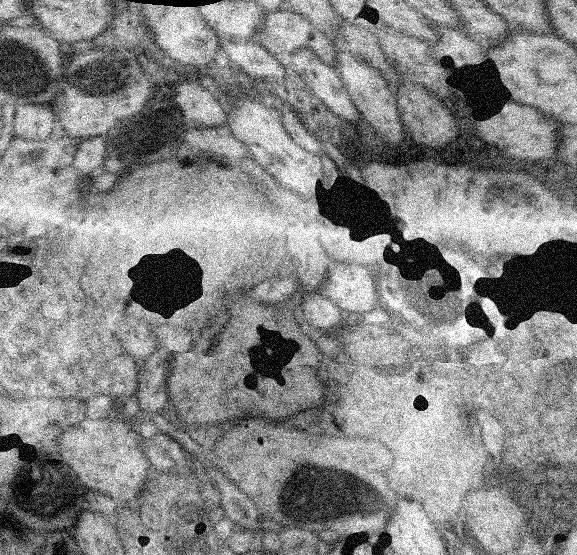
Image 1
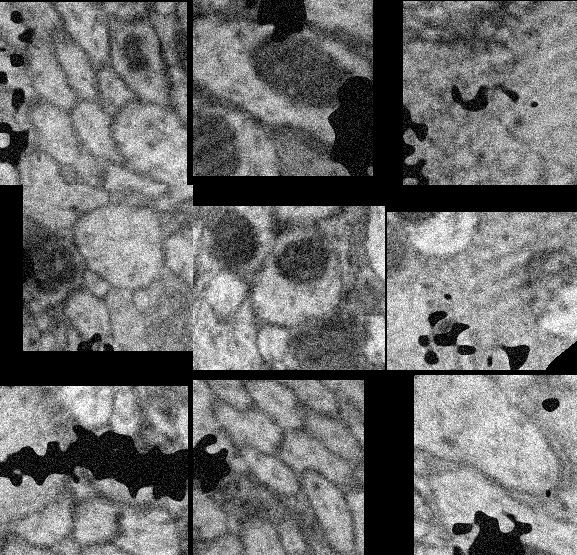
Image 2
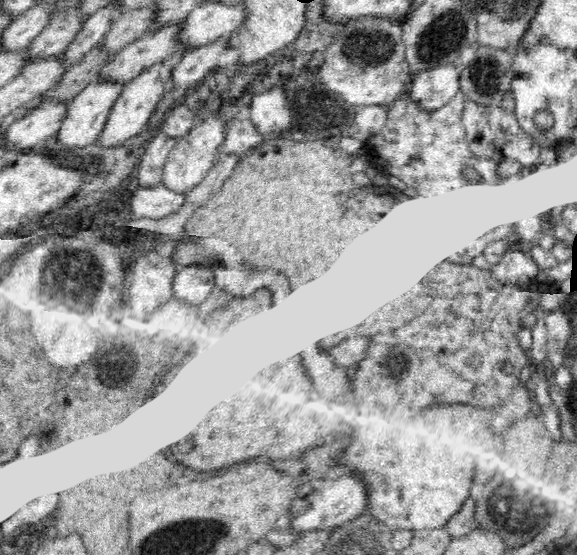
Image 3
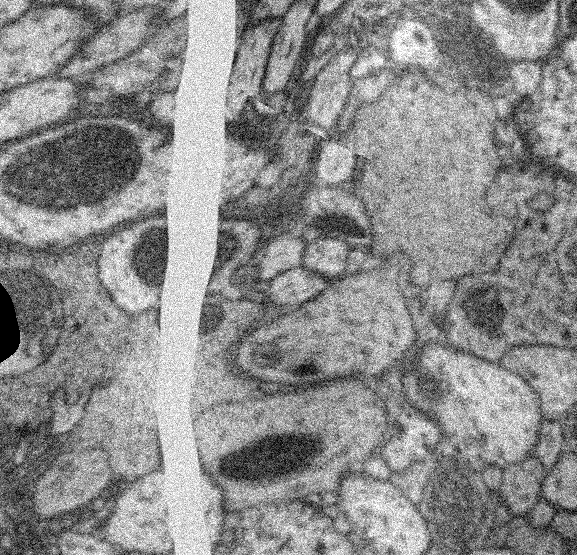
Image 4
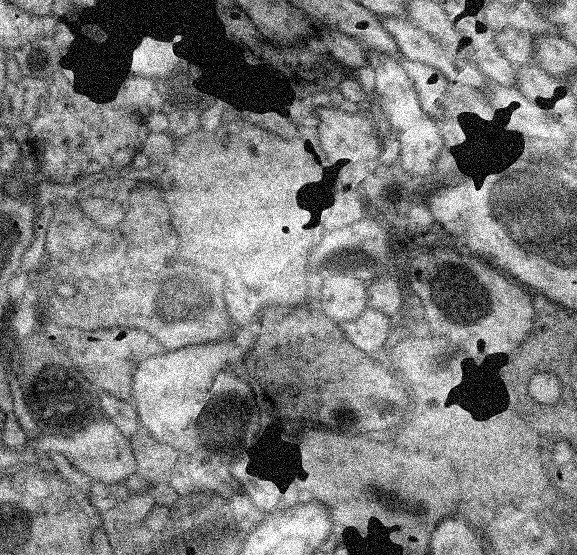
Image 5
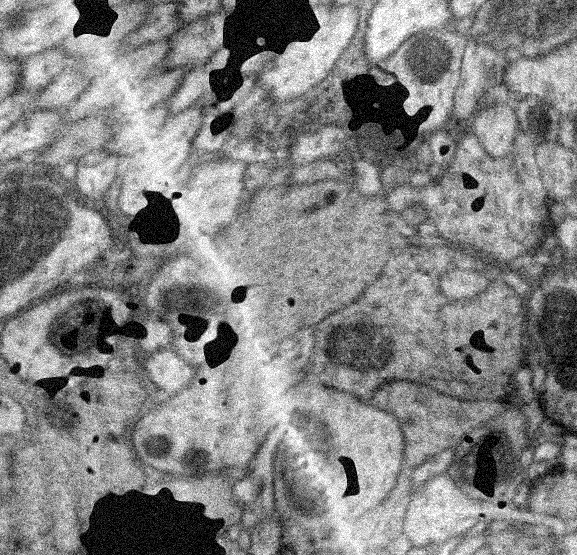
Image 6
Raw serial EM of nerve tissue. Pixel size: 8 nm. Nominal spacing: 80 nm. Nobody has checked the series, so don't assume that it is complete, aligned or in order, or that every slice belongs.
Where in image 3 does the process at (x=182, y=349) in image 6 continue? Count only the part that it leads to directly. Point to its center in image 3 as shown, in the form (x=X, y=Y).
(x=196, y=283)

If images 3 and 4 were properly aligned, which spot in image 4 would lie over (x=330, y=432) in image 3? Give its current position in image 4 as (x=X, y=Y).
(x=412, y=360)

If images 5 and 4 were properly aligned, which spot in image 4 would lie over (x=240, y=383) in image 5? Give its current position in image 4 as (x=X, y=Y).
(x=410, y=347)

